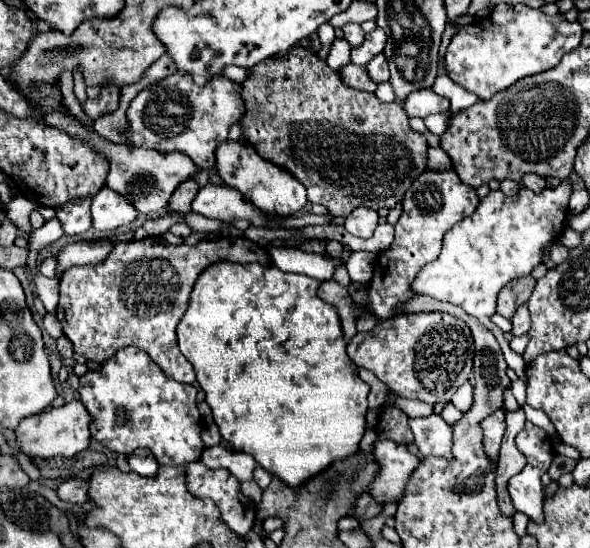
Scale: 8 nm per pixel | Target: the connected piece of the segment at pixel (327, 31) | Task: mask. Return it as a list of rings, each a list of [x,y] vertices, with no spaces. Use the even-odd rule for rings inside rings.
[[[330,23],[320,25],[320,29],[318,29],[318,37],[320,37],[320,41],[322,41],[322,49],[318,51],[318,55],[322,55],[322,59],[324,59],[324,57],[328,55],[330,43],[332,43],[332,39],[334,39],[334,27],[332,27]]]

